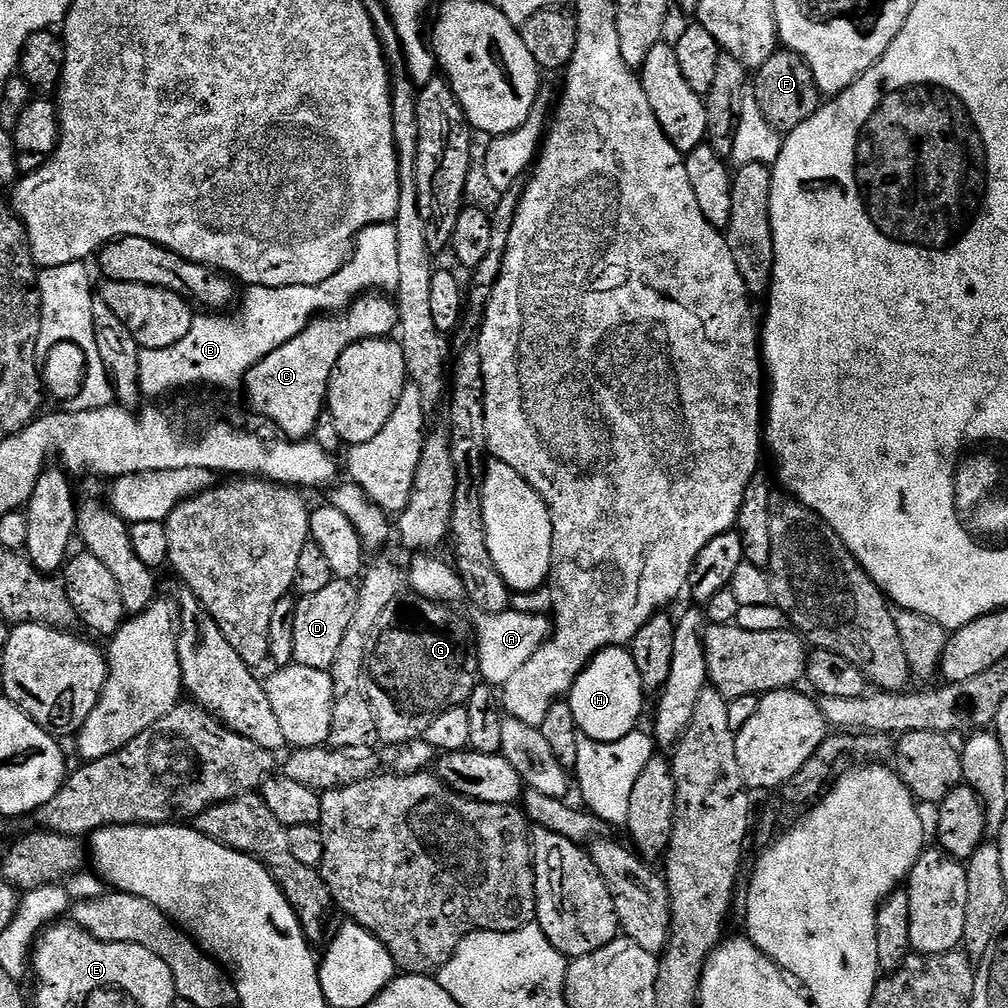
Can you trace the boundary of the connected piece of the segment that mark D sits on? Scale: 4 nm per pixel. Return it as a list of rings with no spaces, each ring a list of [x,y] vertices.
[[[333,578],[330,586],[318,590],[318,594],[301,596],[297,599],[292,655],[295,663],[323,672],[331,669],[334,658],[342,646],[342,638],[346,638],[346,630],[350,630],[350,622],[354,622],[354,610],[358,610],[359,593],[360,589],[353,581]]]

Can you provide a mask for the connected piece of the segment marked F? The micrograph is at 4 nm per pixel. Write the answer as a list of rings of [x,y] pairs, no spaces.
[[[778,50],[766,58],[761,68],[755,69],[754,98],[764,117],[784,134],[802,126],[802,122],[813,116],[822,103],[822,93],[810,66],[798,53],[787,50]]]

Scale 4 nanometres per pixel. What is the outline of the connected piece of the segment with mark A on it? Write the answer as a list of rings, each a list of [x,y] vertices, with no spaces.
[[[511,610],[495,614],[480,614],[474,620],[474,636],[480,653],[480,675],[493,686],[502,686],[514,678],[514,673],[538,650],[554,631],[554,624],[547,615],[538,613],[518,613]]]

